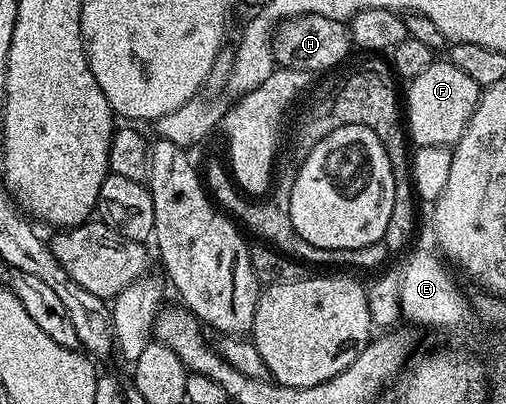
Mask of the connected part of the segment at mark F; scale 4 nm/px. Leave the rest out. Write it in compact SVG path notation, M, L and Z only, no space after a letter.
M435 60L430 66L423 68L419 76L408 79L407 86L409 86L409 91L406 94L404 91L403 94L403 114L407 119L407 134L412 145L414 147L443 146L446 148L456 146L458 140L461 139L461 133L467 128L475 112L478 100L481 99L482 87L477 86L475 80L467 76L467 72L455 68L455 64L448 60L442 60L442 62Z

